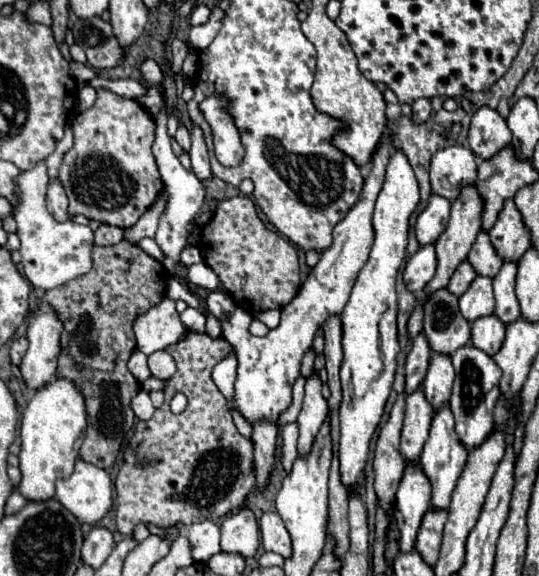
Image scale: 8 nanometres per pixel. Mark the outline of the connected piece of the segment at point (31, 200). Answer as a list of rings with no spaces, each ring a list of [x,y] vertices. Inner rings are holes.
[[[44,162],[36,164],[32,170],[22,172],[16,176],[18,184],[18,202],[16,202],[16,222],[18,222],[18,238],[20,238],[20,254],[22,254],[22,272],[30,280],[34,288],[50,290],[58,288],[92,268],[90,250],[94,246],[92,242],[92,230],[88,226],[74,224],[72,220],[56,222],[48,210],[46,210],[46,186],[48,186],[48,174],[44,168]]]

